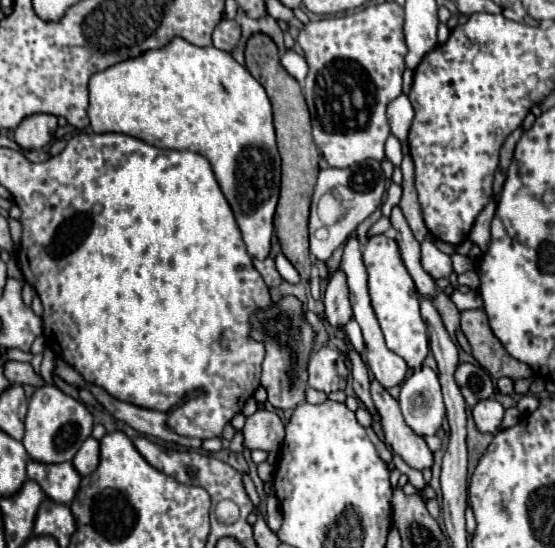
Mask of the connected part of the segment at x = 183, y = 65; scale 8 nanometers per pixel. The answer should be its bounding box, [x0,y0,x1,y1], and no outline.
[87,38,281,260]

